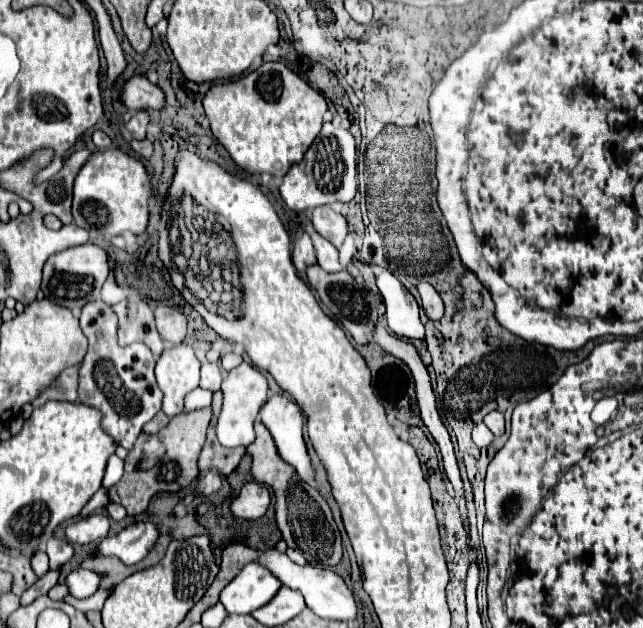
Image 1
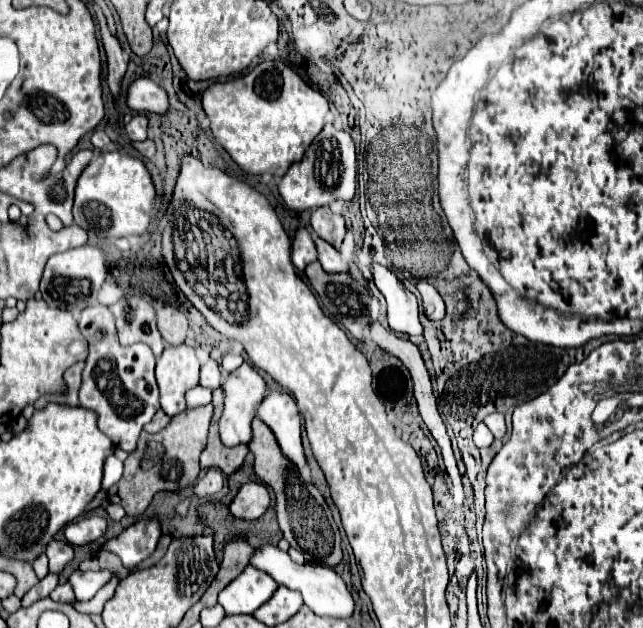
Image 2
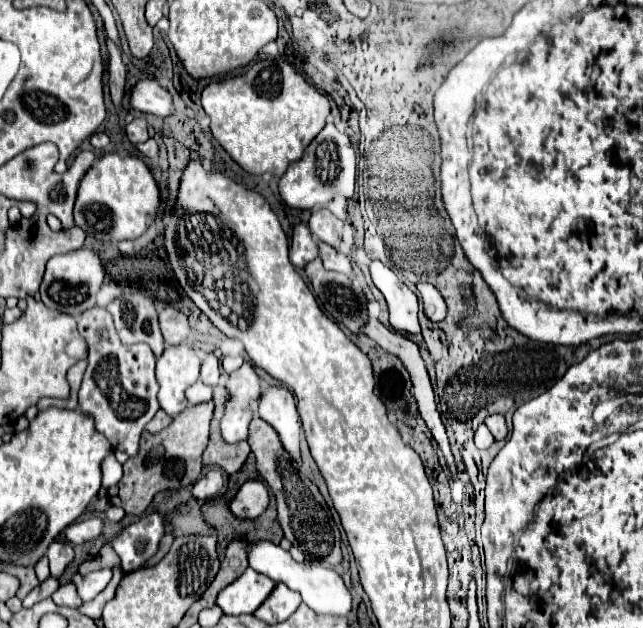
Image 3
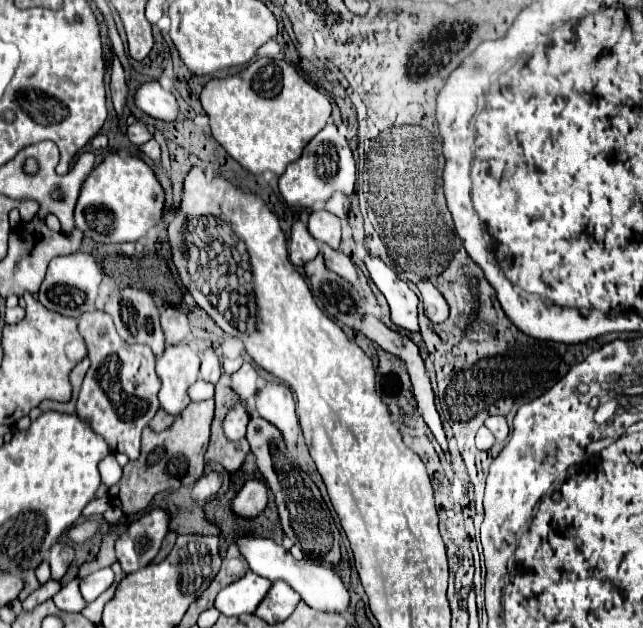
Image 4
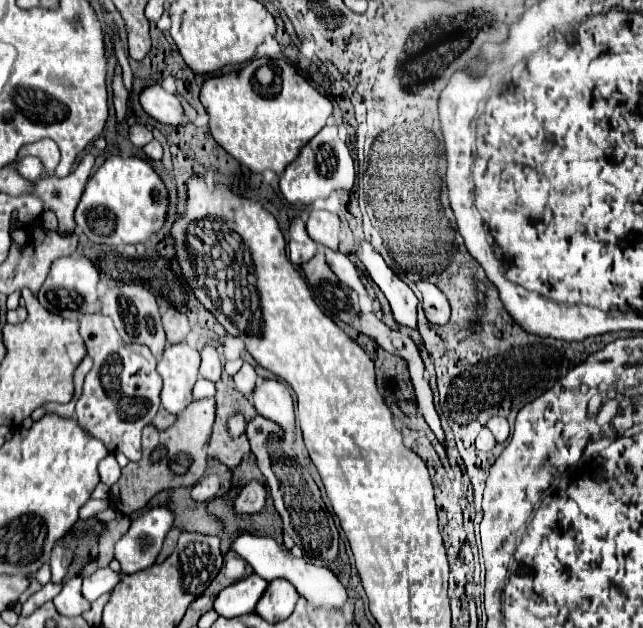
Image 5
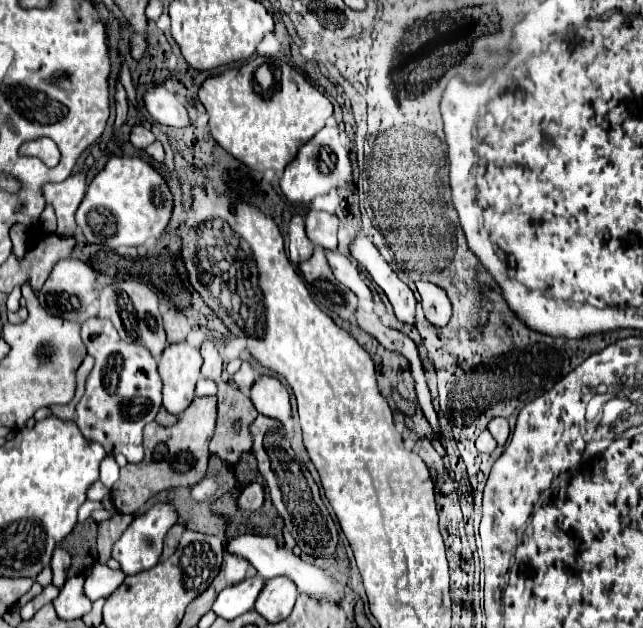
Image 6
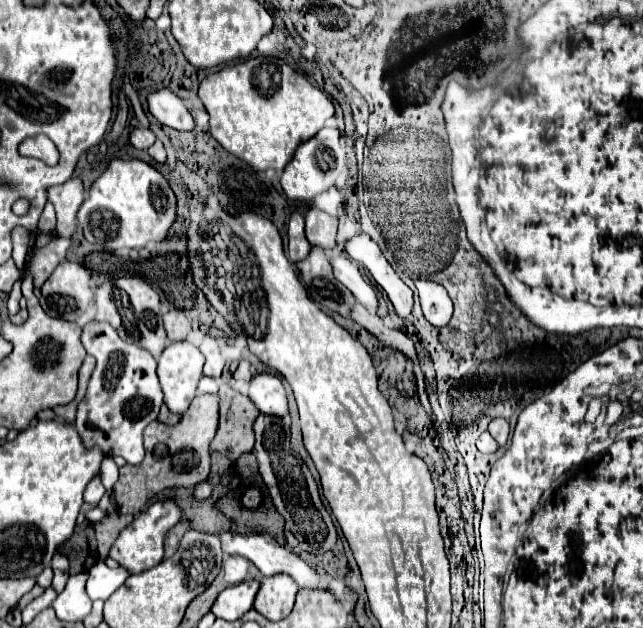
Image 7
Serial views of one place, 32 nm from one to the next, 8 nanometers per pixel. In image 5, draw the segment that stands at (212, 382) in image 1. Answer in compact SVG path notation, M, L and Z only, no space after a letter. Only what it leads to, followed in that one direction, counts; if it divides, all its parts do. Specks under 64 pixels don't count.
M208 358L202 362L202 370L199 374L206 380L216 380L220 379L220 370L223 370L223 363L218 364L216 358Z

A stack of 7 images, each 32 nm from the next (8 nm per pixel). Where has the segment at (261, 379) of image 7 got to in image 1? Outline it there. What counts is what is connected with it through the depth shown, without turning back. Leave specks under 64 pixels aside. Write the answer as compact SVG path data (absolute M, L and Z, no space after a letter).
M284 392L270 394L260 408L260 422L268 426L282 460L288 462L302 480L314 482L314 470L302 438L304 414L300 414L298 404Z

